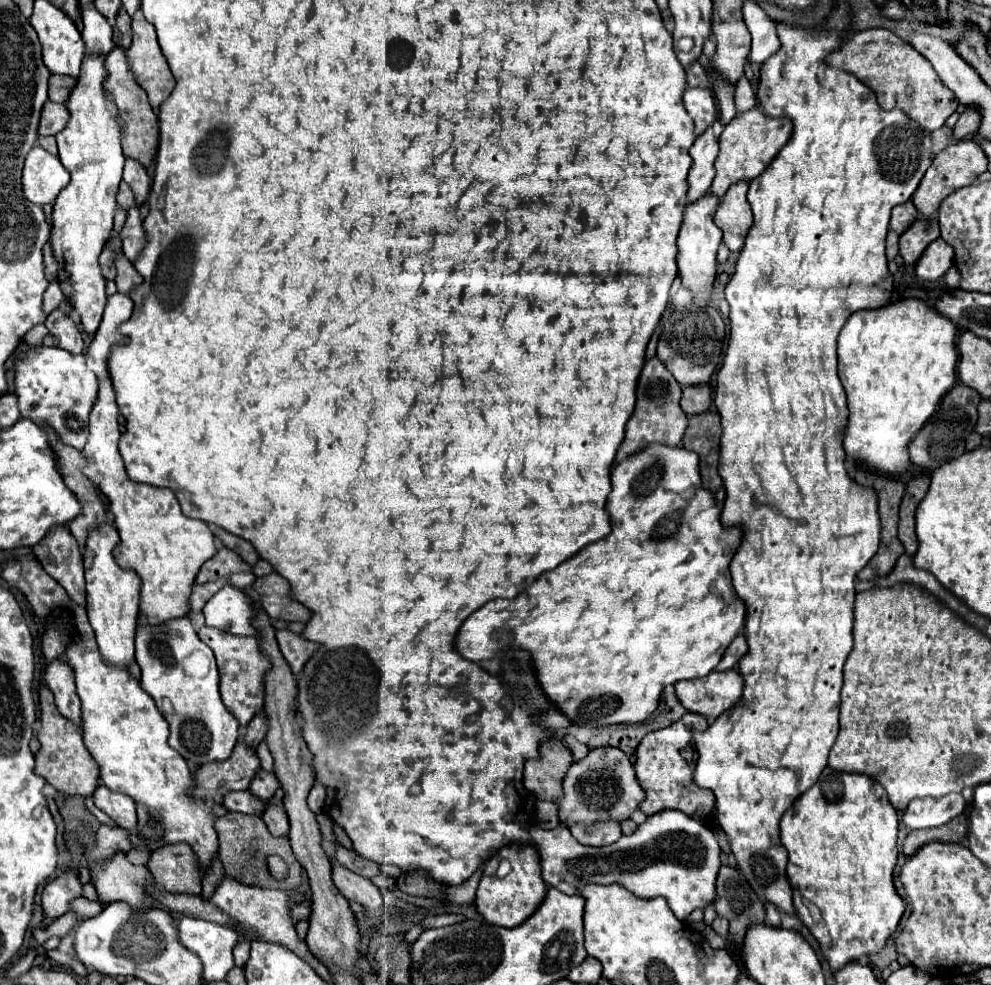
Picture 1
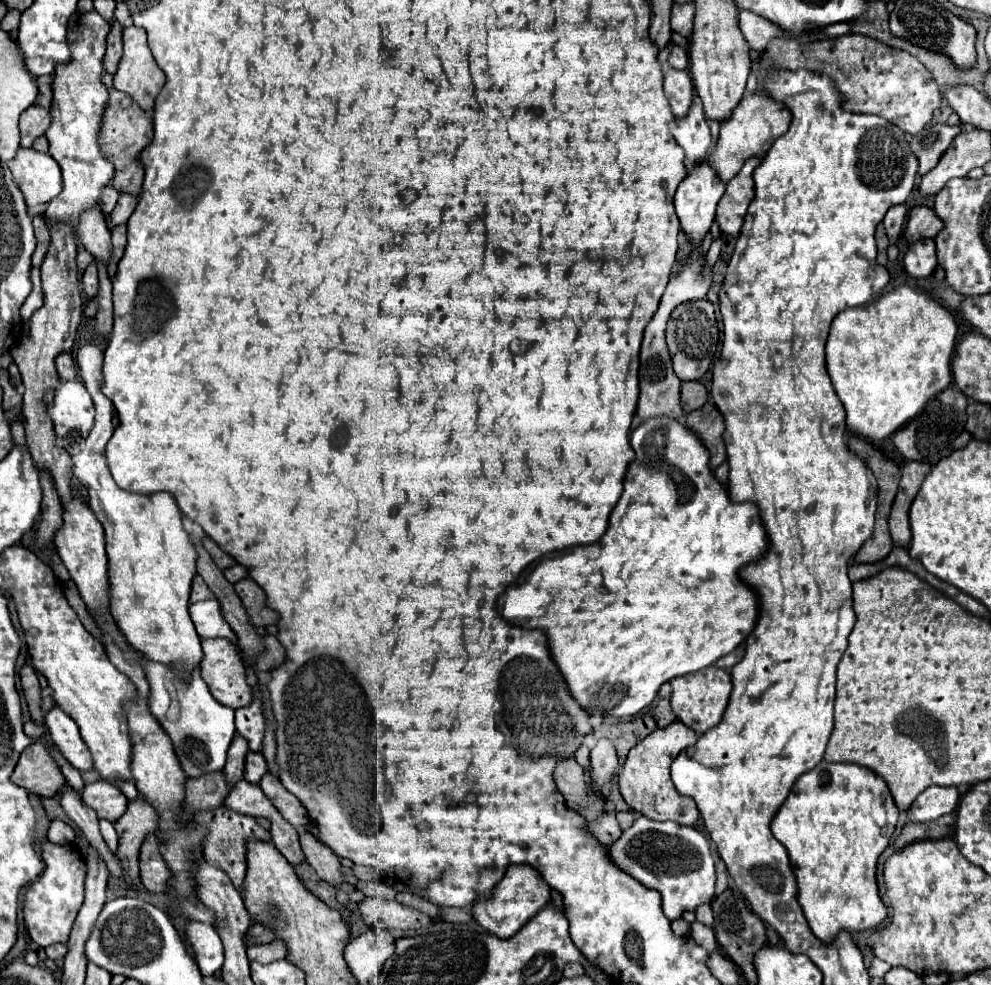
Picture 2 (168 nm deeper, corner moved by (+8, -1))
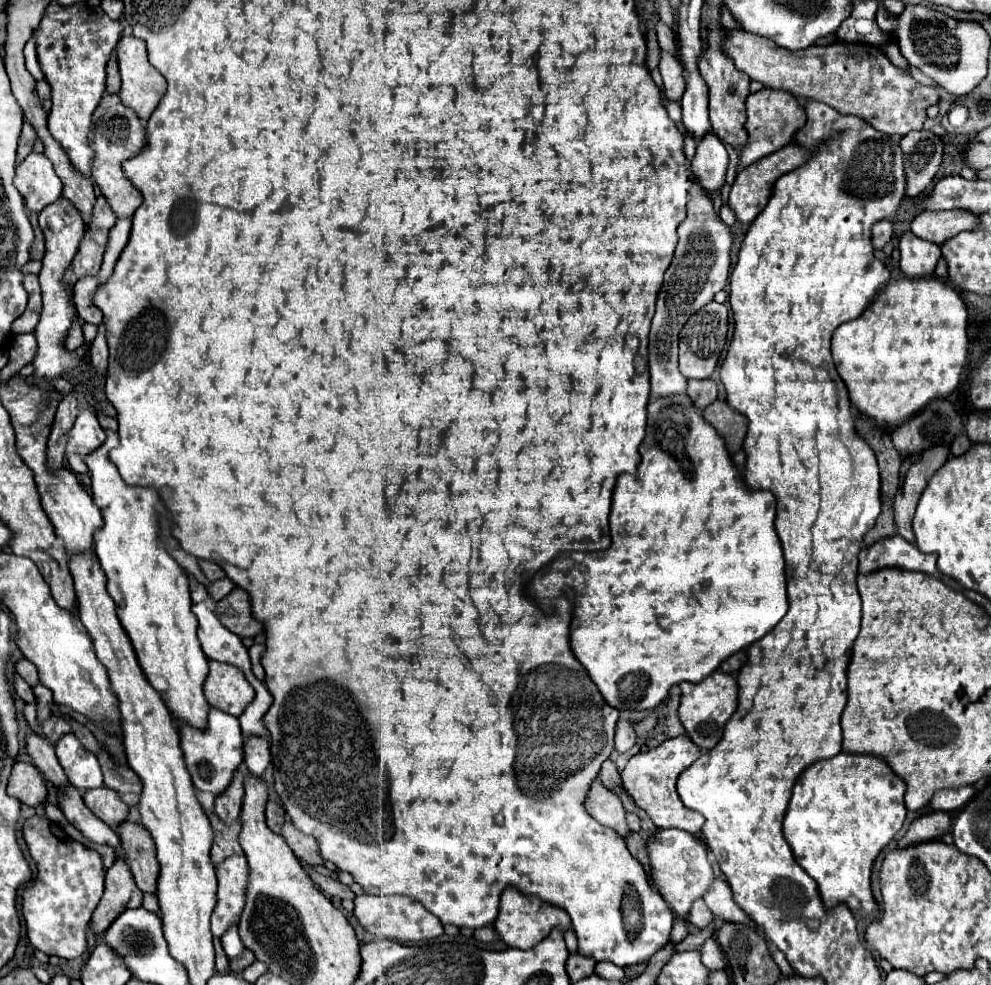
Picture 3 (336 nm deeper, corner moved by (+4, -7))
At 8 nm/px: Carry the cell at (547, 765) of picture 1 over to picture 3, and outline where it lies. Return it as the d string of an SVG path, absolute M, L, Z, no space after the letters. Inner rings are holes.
M594 780L586 800L586 808L600 824L610 826L622 836L630 834L630 828L626 824L626 810L620 798L614 792L610 792L600 780Z

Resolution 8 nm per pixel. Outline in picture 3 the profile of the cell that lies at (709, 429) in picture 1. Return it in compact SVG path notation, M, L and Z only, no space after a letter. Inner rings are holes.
M716 400L704 408L704 418L718 430L718 434L726 440L730 452L740 450L746 438L748 420L740 412L732 410L726 400Z

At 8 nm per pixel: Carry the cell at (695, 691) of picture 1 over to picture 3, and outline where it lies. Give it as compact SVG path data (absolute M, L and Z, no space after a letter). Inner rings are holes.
M716 670L714 674L710 674L708 678L704 678L698 684L682 682L680 690L682 690L682 698L680 698L678 716L680 716L682 726L686 728L686 734L690 736L690 740L698 748L702 748L702 750L714 748L724 734L726 722L730 720L730 716L736 712L736 706L738 706L738 702L736 702L738 700L736 678L732 674Z

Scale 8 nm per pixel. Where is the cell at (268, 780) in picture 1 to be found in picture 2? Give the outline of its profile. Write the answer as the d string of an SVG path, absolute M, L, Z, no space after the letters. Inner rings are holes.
M248 752L244 780L248 780L250 784L258 784L266 772L268 772L268 766L266 766L264 756L260 752Z

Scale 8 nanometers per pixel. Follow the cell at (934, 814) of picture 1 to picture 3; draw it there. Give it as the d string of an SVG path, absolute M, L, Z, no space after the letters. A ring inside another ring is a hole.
M962 786L958 790L938 790L930 802L932 810L944 810L944 812L954 812L960 810L972 796L974 796L974 786Z

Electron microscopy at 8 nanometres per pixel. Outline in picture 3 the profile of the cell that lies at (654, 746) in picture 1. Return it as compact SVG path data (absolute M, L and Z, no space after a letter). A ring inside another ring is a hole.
M678 736L672 740L662 742L658 748L652 748L648 752L636 754L630 758L622 772L622 782L626 792L634 798L634 802L652 818L652 822L658 828L680 828L690 834L698 834L704 816L686 808L676 792L676 780L678 776L702 754L702 750L688 738L688 736Z

